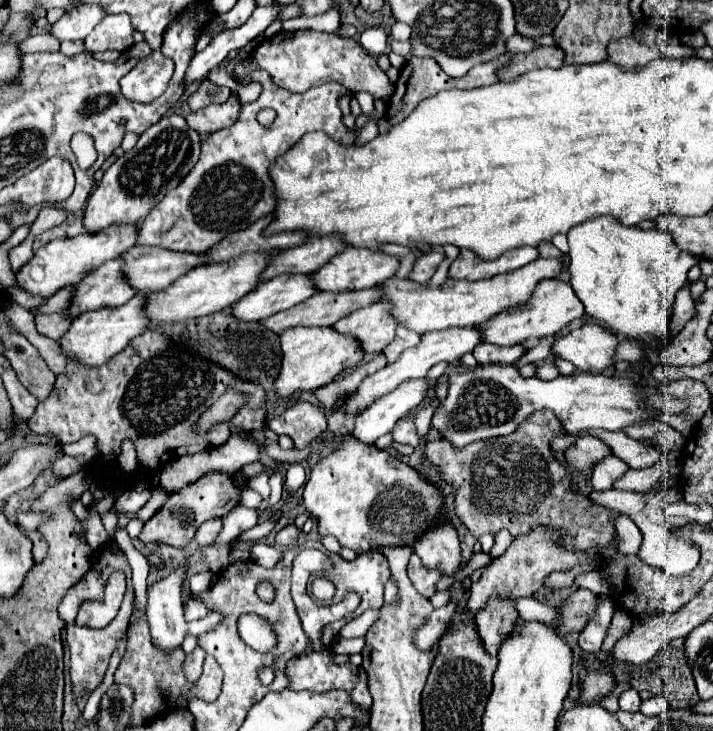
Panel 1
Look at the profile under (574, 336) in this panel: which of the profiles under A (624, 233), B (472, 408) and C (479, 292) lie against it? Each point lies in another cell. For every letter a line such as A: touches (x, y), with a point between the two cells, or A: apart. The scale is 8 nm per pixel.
A: touches (604, 327)
B: touches (588, 372)
C: apart

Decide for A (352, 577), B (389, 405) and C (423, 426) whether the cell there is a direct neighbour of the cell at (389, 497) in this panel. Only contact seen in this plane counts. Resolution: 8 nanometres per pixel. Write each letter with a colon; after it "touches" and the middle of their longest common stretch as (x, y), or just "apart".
A: touches (367, 551)
B: touches (361, 440)
C: apart

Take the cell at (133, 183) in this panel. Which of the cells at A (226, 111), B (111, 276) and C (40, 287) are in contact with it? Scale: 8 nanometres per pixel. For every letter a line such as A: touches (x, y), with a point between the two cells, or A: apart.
A: touches (191, 126)
B: apart
C: touches (112, 225)

